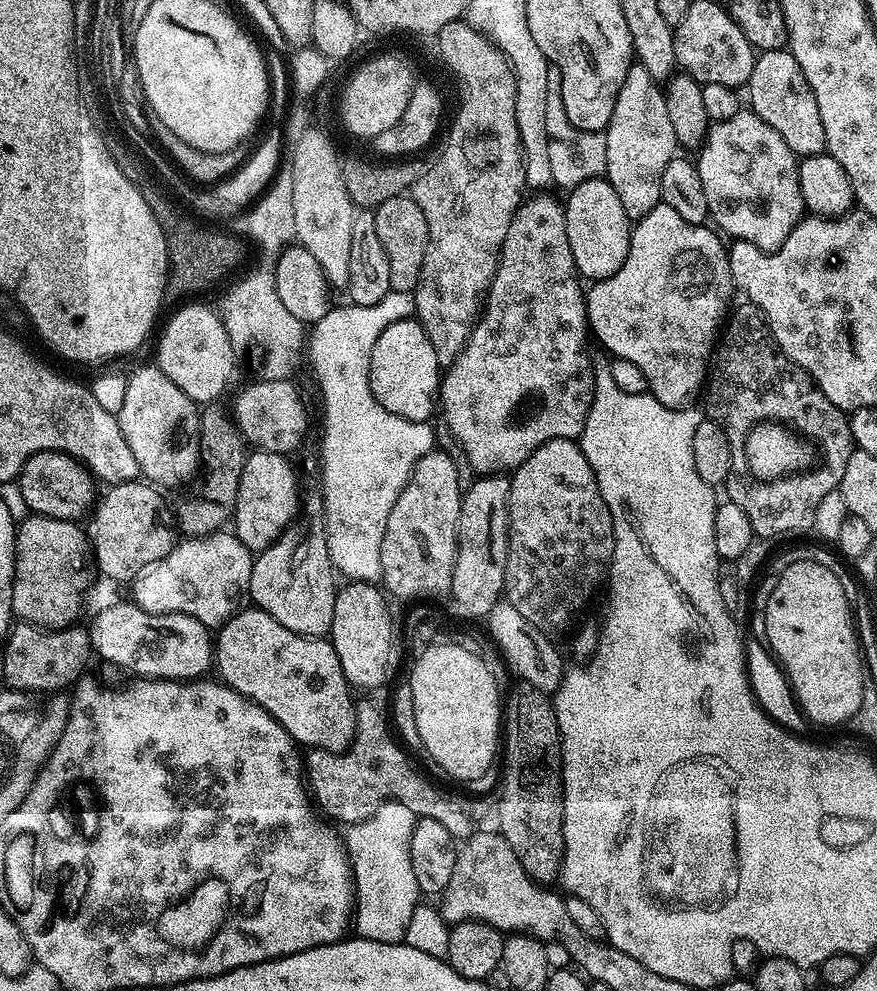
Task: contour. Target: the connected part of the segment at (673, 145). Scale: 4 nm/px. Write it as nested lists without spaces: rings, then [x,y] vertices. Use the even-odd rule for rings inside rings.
[[[633,62],[626,74],[626,82],[622,82],[622,90],[618,90],[618,102],[614,102],[614,114],[610,114],[610,122],[603,129],[606,138],[606,179],[614,186],[614,194],[622,202],[622,210],[626,210],[629,221],[641,220],[650,210],[661,203],[662,174],[667,164],[677,155],[678,145],[674,138],[674,126],[670,122],[670,114],[666,110],[664,89],[639,62]]]

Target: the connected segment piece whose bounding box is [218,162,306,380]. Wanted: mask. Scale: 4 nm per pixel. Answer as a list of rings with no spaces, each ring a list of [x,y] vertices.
[[[291,163],[279,166],[274,179],[262,195],[241,215],[240,232],[252,239],[256,247],[256,261],[241,280],[236,280],[220,296],[218,311],[226,326],[230,342],[241,353],[263,352],[264,372],[267,380],[287,380],[306,348],[306,325],[278,298],[276,289],[276,263],[280,253],[296,240],[294,198],[296,197],[295,170]]]

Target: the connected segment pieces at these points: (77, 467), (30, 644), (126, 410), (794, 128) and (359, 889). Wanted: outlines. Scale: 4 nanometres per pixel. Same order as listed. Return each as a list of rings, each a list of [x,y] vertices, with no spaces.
[[[39,452],[31,456],[22,466],[19,484],[20,496],[29,513],[59,520],[79,521],[93,507],[98,496],[92,473],[80,461],[64,452]]]
[[[16,622],[3,644],[4,680],[8,683],[5,685],[9,689],[29,694],[56,694],[71,689],[85,675],[87,668],[84,667],[88,659],[94,656],[92,639],[88,637],[87,627],[84,626],[49,630],[37,628],[34,624]]]
[[[151,367],[128,376],[122,410],[115,418],[138,461],[140,476],[153,485],[175,489],[190,480],[200,465],[200,412],[197,401],[174,386],[161,368]]]
[[[779,48],[757,55],[746,85],[746,100],[770,130],[782,134],[782,142],[797,157],[818,156],[825,151],[826,130],[822,130],[822,117],[818,115],[818,98],[814,98],[814,90],[810,90],[810,82],[806,82],[806,74],[802,74],[802,66],[798,66],[792,52]]]
[[[389,801],[370,818],[347,829],[346,847],[354,877],[354,932],[356,928],[357,937],[387,944],[403,941],[411,914],[422,900],[418,881],[414,878],[414,866],[410,866],[410,838],[414,834],[417,819],[406,806]]]

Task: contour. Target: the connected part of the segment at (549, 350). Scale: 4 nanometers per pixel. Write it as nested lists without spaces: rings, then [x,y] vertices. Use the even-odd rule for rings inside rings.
[[[536,198],[532,201],[521,203],[516,217],[510,222],[510,230],[506,230],[506,242],[500,251],[500,261],[496,267],[496,276],[492,279],[492,287],[486,293],[484,311],[476,321],[471,334],[468,336],[468,344],[463,348],[459,357],[452,366],[443,373],[439,403],[444,408],[444,420],[453,436],[460,442],[459,447],[468,462],[472,464],[477,474],[508,474],[519,464],[526,462],[538,446],[542,446],[551,440],[576,440],[582,434],[586,414],[592,407],[592,387],[596,384],[594,364],[588,361],[588,352],[584,349],[584,343],[590,340],[588,326],[588,306],[586,292],[582,285],[581,277],[576,270],[574,254],[570,254],[570,238],[566,238],[566,218],[564,217],[564,205],[558,199]]]

